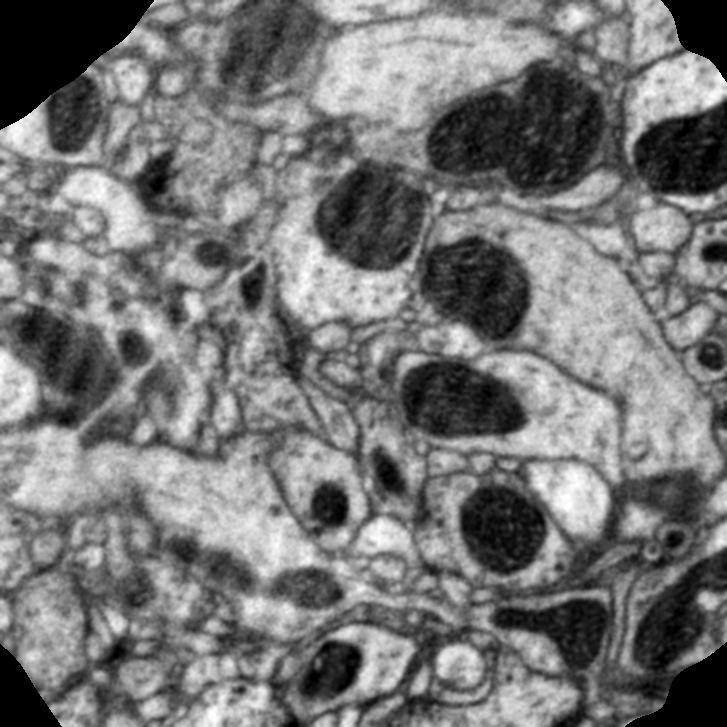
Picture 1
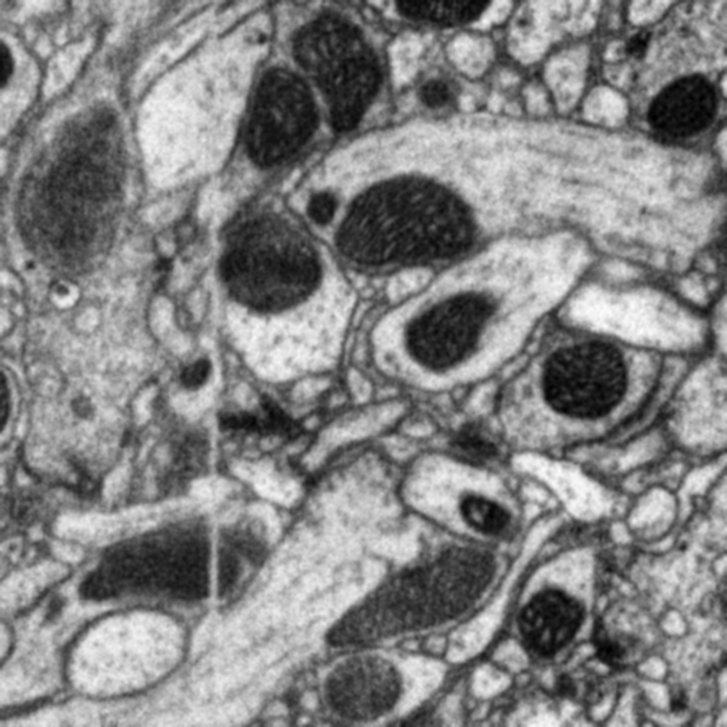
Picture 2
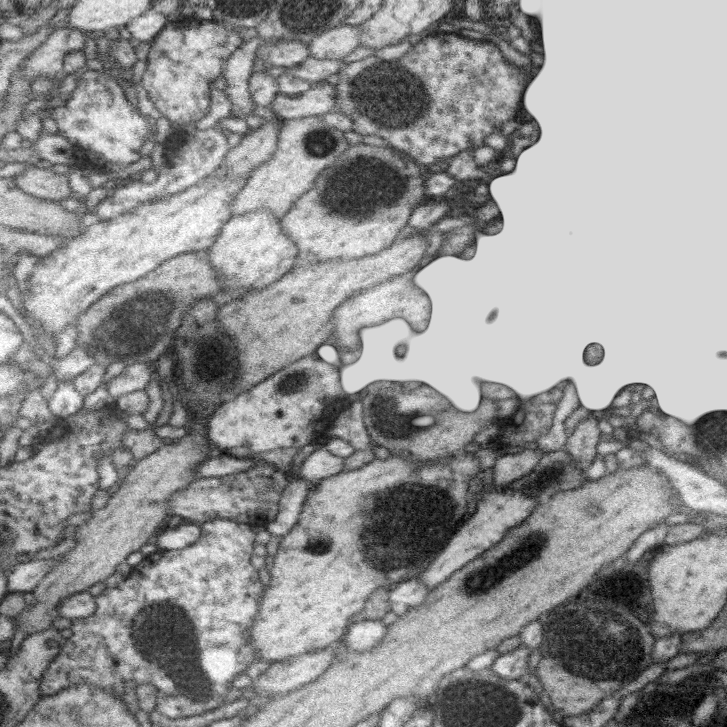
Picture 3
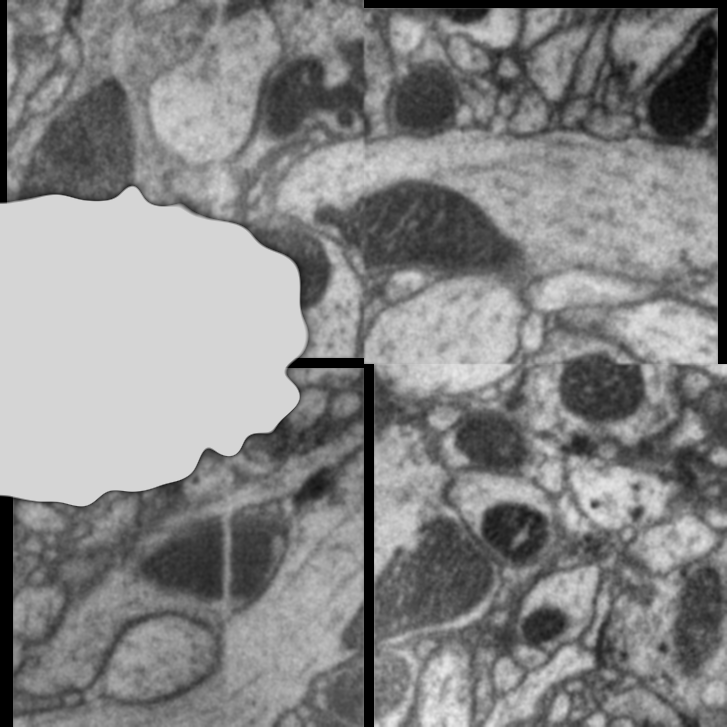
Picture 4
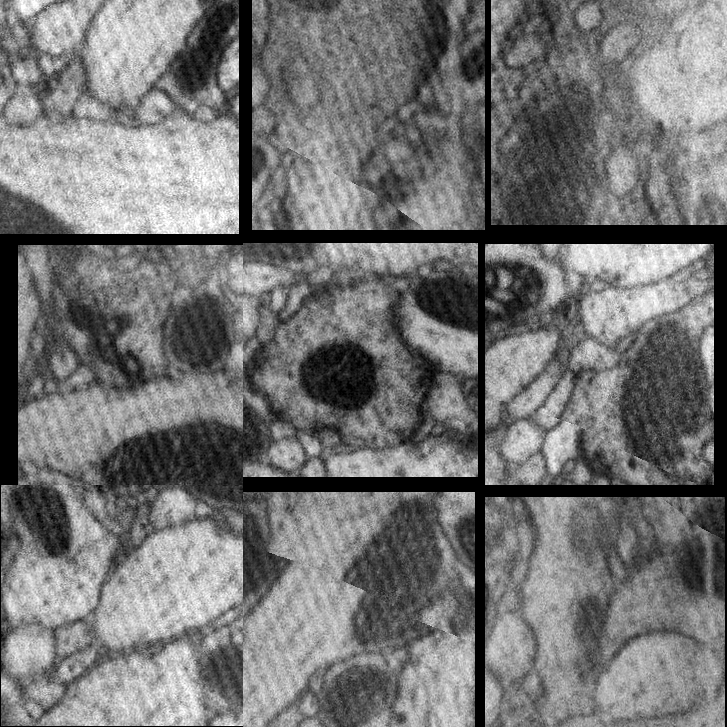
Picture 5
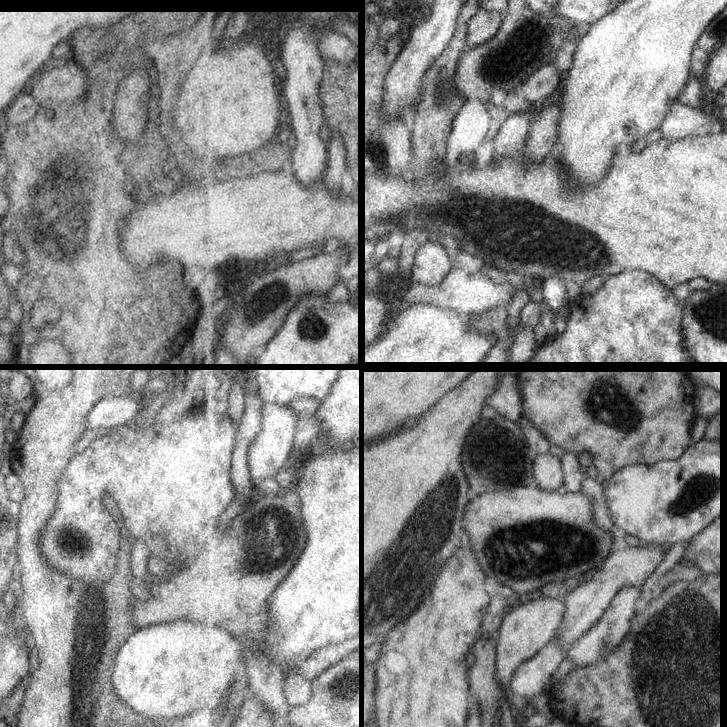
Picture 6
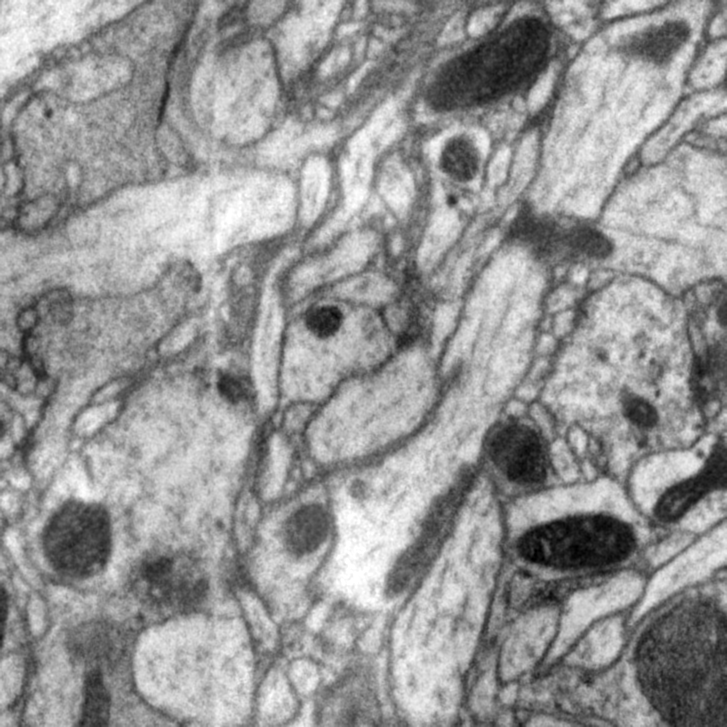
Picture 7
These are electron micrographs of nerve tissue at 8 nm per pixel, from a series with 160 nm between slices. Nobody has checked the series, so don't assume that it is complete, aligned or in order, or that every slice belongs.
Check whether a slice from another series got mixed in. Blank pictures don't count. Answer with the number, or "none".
3

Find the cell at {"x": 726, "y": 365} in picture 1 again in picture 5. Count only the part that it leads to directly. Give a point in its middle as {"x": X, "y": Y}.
{"x": 158, "y": 106}

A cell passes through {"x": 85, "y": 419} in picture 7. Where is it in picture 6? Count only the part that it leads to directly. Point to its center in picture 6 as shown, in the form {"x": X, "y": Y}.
{"x": 106, "y": 413}

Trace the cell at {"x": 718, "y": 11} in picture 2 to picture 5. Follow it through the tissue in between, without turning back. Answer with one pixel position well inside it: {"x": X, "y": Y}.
{"x": 193, "y": 83}

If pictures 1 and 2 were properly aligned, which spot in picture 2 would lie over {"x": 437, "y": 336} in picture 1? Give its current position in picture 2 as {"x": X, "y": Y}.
{"x": 395, "y": 292}

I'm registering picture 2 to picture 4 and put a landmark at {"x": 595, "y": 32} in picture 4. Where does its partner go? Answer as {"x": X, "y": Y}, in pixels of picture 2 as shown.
{"x": 604, "y": 25}

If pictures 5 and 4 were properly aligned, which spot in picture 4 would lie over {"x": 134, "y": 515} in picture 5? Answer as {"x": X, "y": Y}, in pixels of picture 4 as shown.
{"x": 379, "y": 287}

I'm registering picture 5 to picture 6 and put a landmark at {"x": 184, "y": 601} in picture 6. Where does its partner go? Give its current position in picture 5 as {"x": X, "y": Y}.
{"x": 683, "y": 613}

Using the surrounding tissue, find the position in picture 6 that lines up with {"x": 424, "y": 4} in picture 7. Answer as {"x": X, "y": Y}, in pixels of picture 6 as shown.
{"x": 425, "y": 2}

